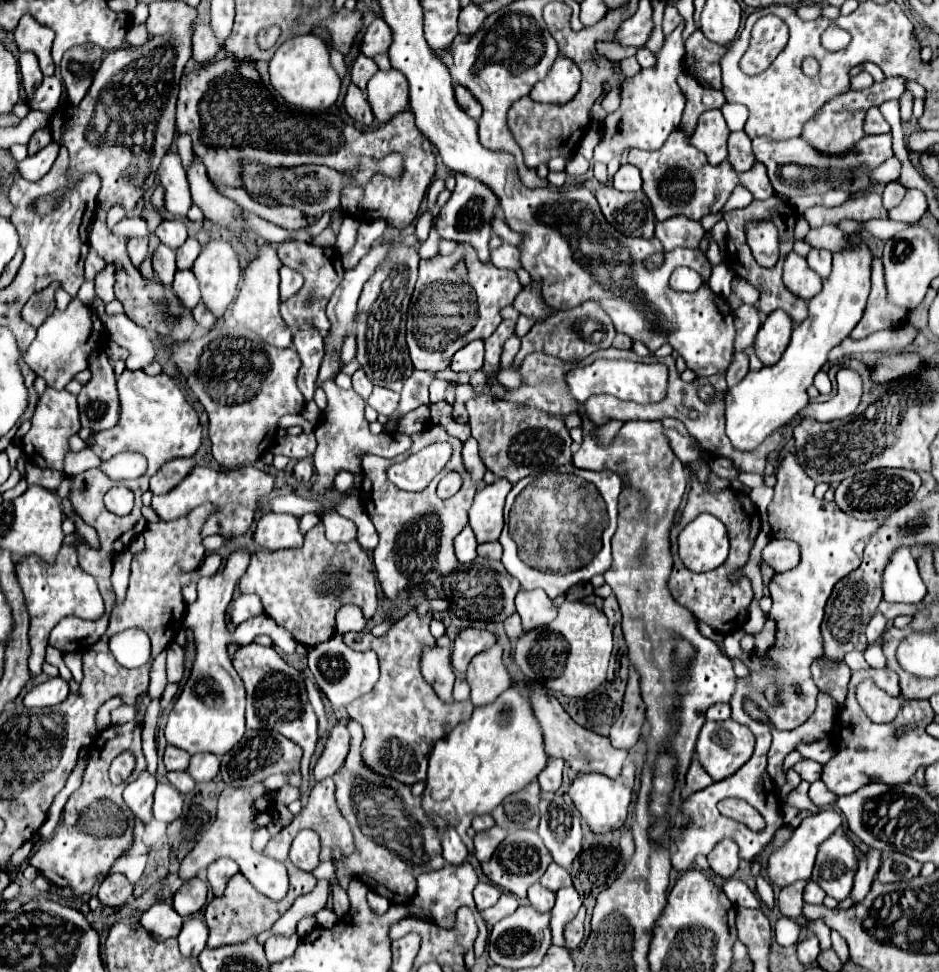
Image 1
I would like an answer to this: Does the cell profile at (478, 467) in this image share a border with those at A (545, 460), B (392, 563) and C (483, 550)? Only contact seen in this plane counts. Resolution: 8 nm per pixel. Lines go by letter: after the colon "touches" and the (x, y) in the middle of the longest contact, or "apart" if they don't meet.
A: touches (478, 452)
B: touches (466, 467)
C: apart

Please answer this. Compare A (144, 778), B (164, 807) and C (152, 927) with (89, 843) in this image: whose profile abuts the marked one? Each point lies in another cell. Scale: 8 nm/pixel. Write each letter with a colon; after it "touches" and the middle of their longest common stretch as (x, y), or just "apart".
A: touches (123, 791)
B: apart
C: apart

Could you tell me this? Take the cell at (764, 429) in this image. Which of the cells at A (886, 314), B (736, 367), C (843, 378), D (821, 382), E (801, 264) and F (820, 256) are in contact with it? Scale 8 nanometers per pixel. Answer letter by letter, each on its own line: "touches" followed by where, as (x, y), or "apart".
A: touches (868, 296)
B: touches (740, 380)
C: touches (799, 411)
D: touches (815, 374)
E: touches (818, 292)
F: touches (831, 267)

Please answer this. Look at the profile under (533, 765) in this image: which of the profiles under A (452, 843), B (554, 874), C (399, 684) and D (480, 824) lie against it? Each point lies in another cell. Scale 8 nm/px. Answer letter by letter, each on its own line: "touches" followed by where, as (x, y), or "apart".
A: touches (454, 828)
B: apart
C: touches (442, 738)
D: touches (478, 815)

